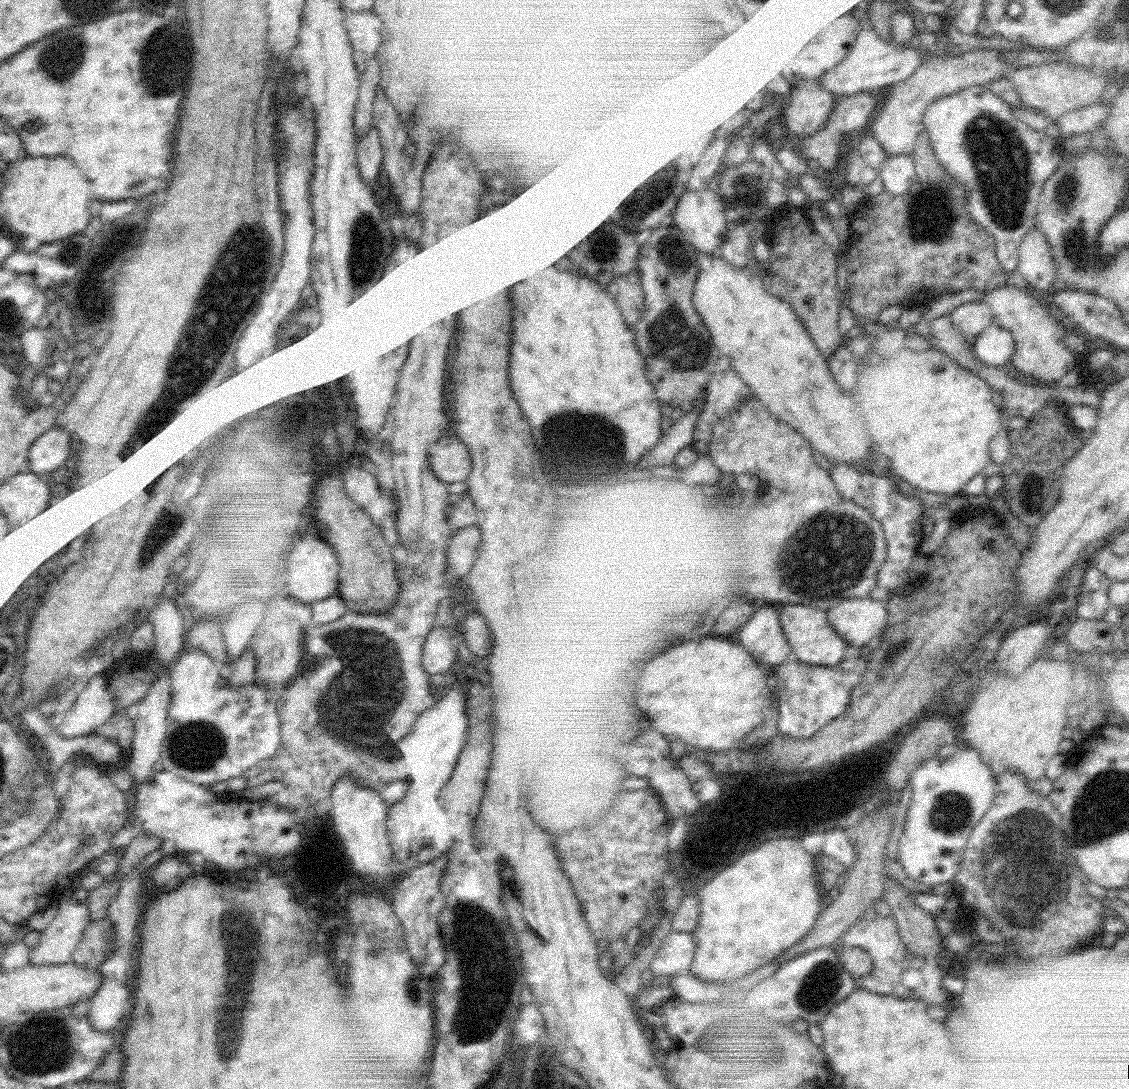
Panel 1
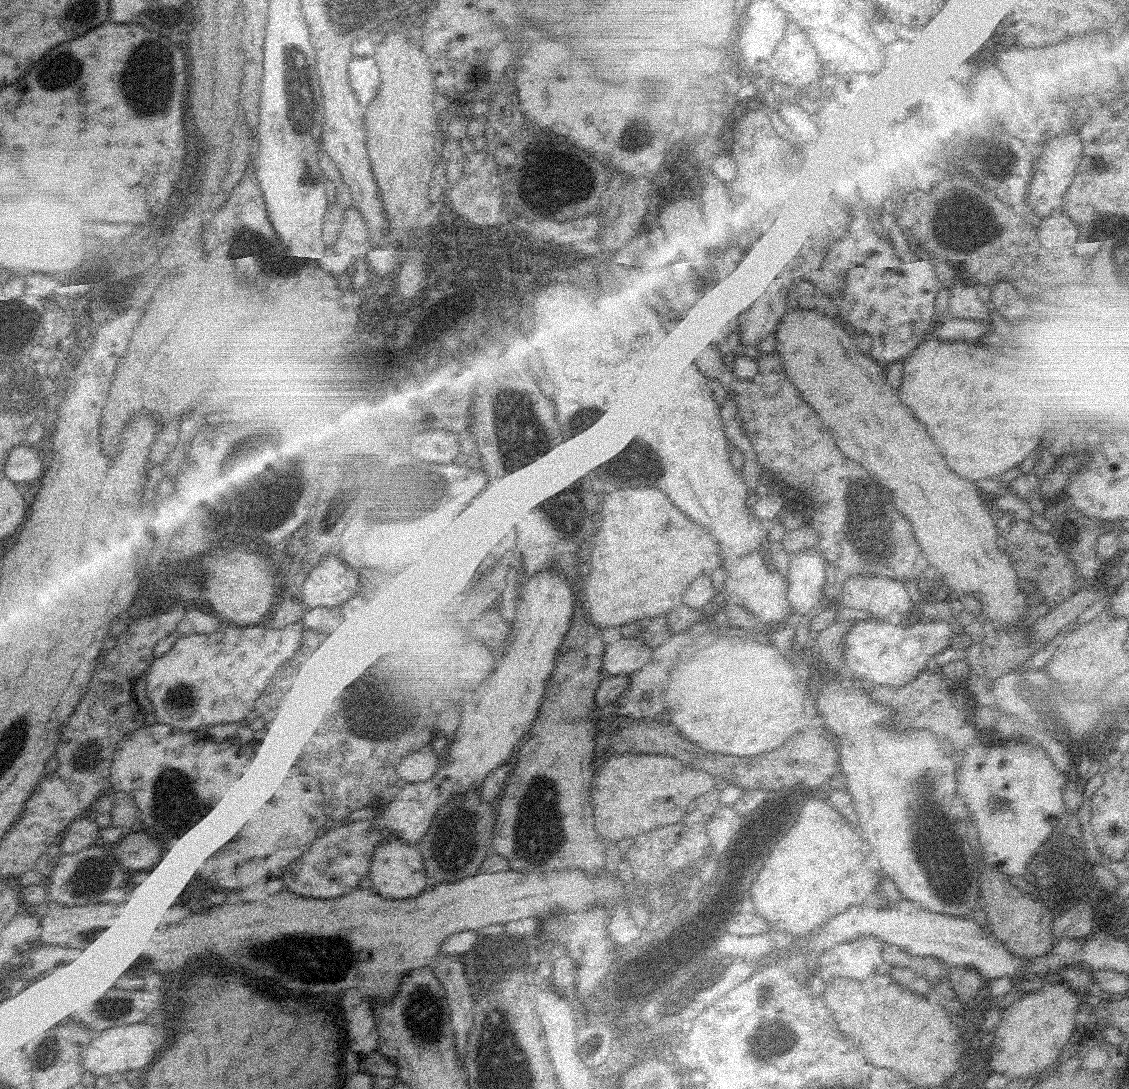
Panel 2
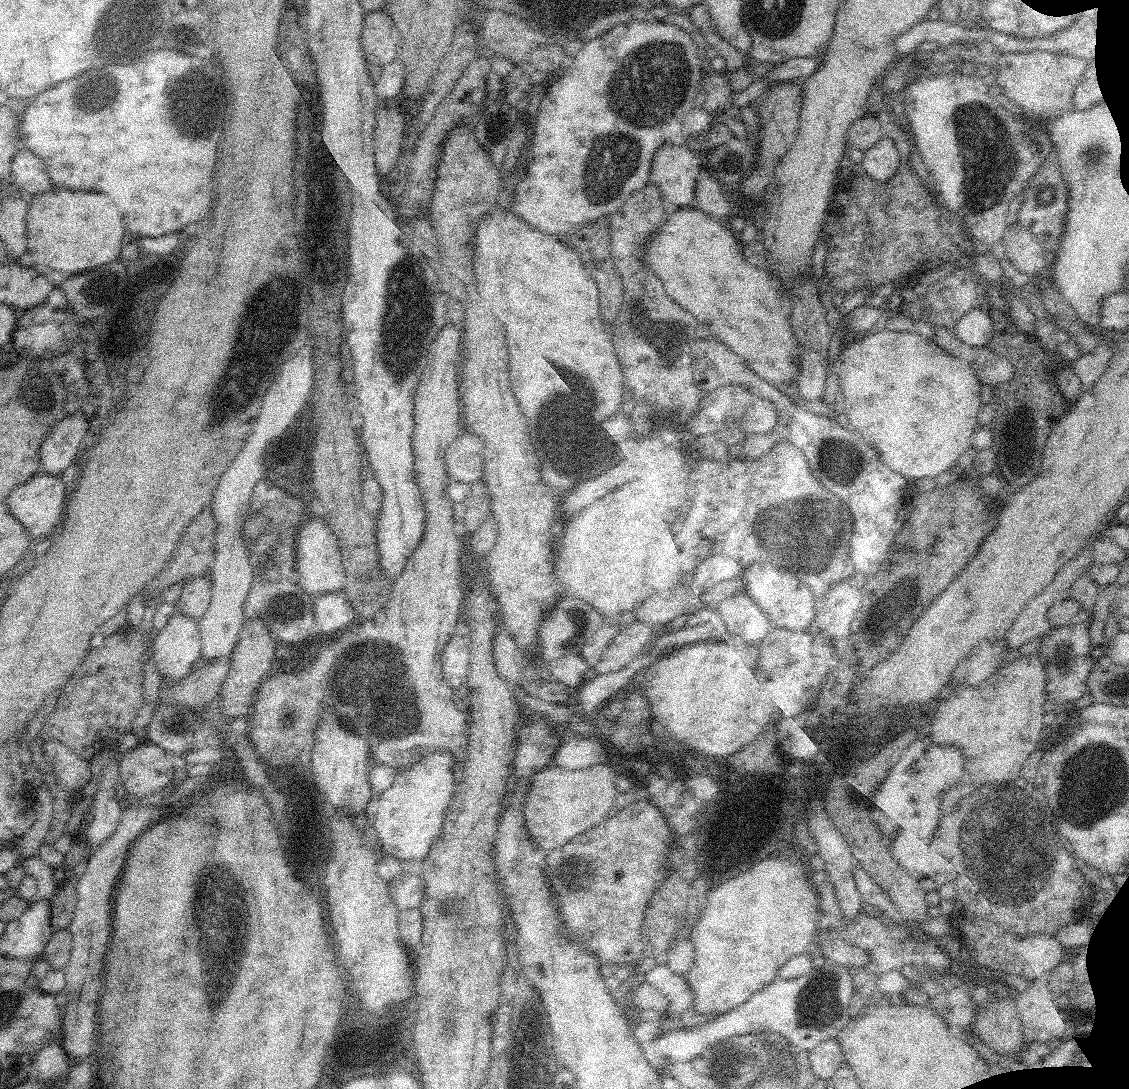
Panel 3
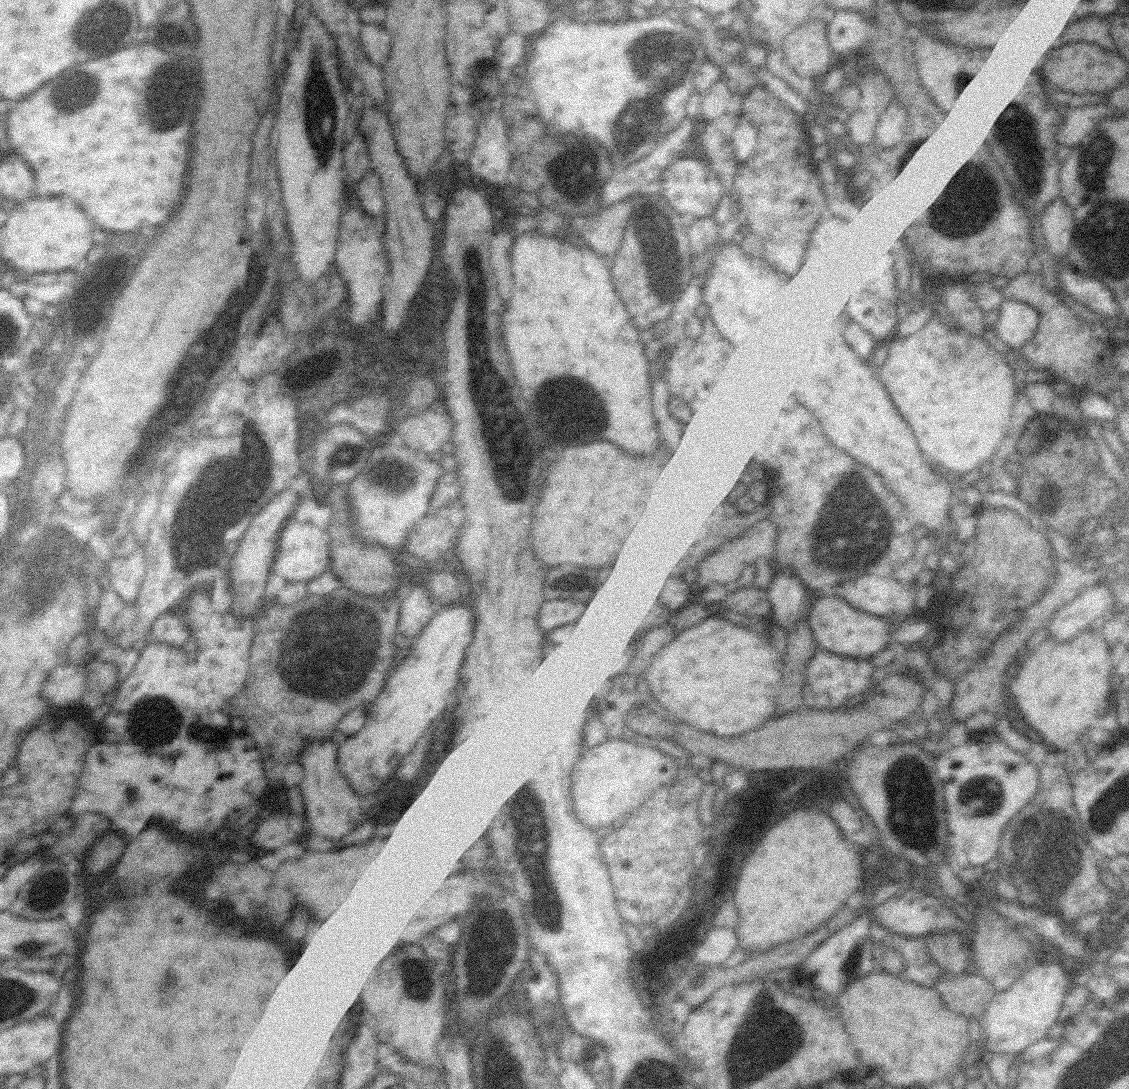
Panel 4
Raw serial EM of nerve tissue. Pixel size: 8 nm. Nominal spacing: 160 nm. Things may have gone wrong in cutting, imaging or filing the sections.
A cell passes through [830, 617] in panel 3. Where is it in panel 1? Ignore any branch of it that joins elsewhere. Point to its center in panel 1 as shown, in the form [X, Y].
[858, 621]

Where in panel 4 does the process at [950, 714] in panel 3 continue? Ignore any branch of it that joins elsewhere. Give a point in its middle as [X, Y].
[1060, 691]

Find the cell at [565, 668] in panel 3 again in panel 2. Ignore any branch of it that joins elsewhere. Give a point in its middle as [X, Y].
[623, 658]

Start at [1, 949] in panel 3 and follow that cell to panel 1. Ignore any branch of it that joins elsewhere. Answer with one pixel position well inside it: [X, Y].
[60, 938]

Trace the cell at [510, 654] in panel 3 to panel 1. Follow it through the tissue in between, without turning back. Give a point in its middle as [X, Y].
[475, 630]

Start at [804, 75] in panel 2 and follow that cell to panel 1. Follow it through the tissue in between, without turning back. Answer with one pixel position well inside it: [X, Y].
[811, 106]

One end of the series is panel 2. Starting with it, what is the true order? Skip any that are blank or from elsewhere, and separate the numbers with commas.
2, 4, 1, 3

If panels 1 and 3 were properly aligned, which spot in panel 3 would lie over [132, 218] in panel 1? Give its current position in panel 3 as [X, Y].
[166, 258]

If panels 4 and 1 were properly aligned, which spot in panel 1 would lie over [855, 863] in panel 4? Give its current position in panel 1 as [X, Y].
[833, 876]

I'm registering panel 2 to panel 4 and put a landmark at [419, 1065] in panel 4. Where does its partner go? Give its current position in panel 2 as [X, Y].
[424, 1071]

